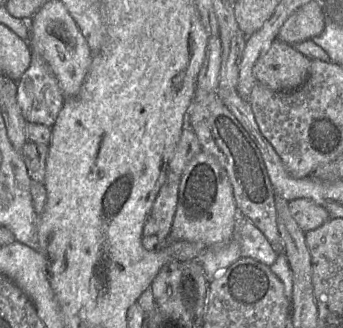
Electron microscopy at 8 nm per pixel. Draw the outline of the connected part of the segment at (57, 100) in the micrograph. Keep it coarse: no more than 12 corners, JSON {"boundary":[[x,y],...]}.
{"boundary":[[31,48],[18,81],[24,119],[53,127],[65,100],[50,66]]}

